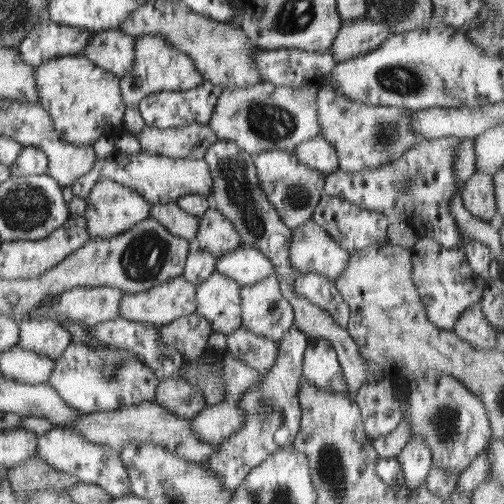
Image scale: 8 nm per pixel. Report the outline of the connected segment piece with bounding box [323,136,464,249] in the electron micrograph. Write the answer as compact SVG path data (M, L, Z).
M451 136L425 140L406 151L398 160L375 169L348 173L339 168L326 175L323 192L346 199L363 209L384 214L388 219L394 216L394 219L412 221L412 226L418 231L424 224L426 236L437 244L446 249L458 248L464 236L460 234L456 220L450 216L448 205L457 192L457 170L453 162L461 141L460 137Z

